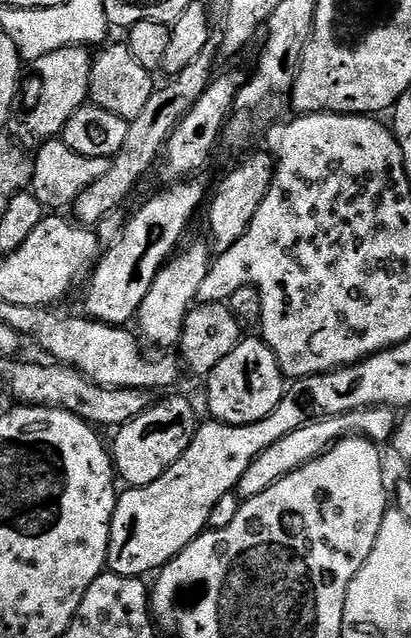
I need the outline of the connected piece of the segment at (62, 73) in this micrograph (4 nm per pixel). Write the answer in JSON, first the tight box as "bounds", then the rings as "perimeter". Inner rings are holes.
{"bounds":[27,46,94,143],"perimeter":[[[86,46],[63,47],[59,51],[51,51],[51,55],[43,55],[43,59],[32,62],[31,69],[37,72],[37,81],[41,84],[41,94],[27,117],[29,137],[34,143],[60,138],[67,127],[67,119],[75,115],[89,101],[89,84],[93,70],[94,54]]]}

